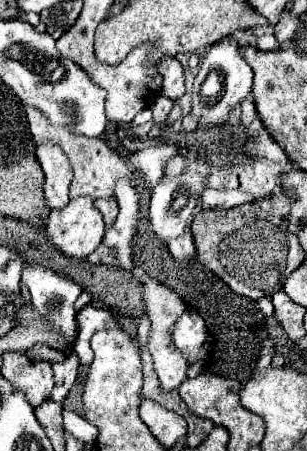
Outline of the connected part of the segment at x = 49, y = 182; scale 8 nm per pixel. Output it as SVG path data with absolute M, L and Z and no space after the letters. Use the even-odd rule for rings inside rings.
M52 141L38 145L36 157L44 169L44 175L46 175L46 183L44 183L46 201L50 205L50 209L62 209L70 201L68 185L72 181L72 169L70 169L68 157Z

